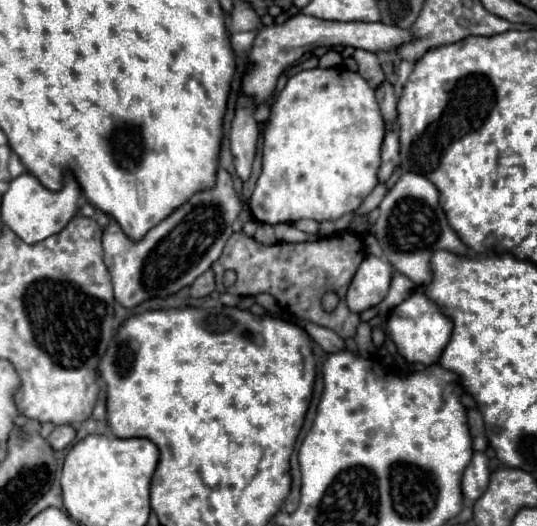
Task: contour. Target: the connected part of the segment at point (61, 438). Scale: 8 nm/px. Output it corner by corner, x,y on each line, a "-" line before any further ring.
58,425
58,427
50,433
48,441
50,441
50,445
52,445
54,451
60,451
60,449
64,449
66,445
70,445
70,441
72,441
74,437
76,437
76,431
74,431
72,425

